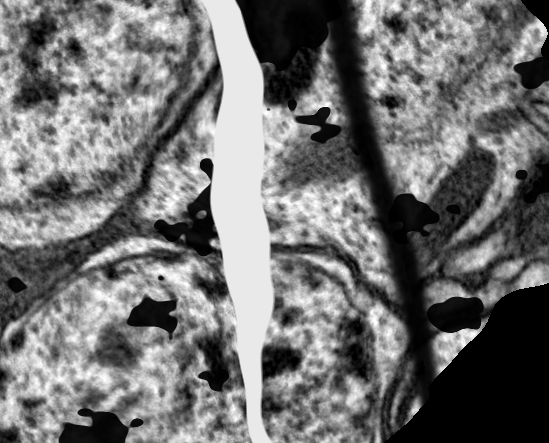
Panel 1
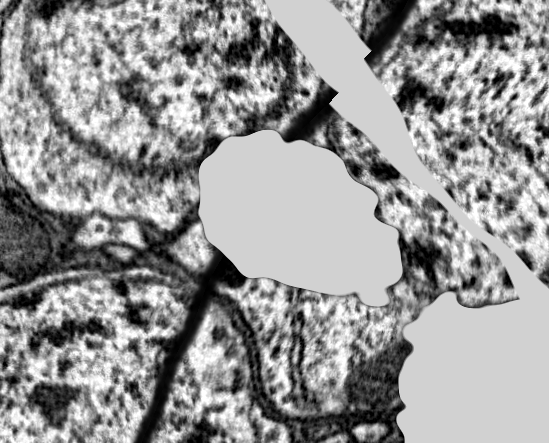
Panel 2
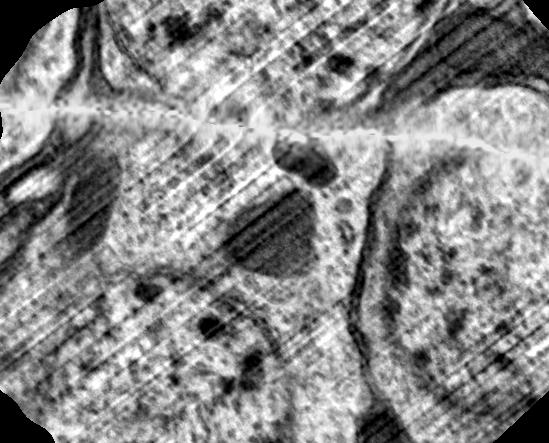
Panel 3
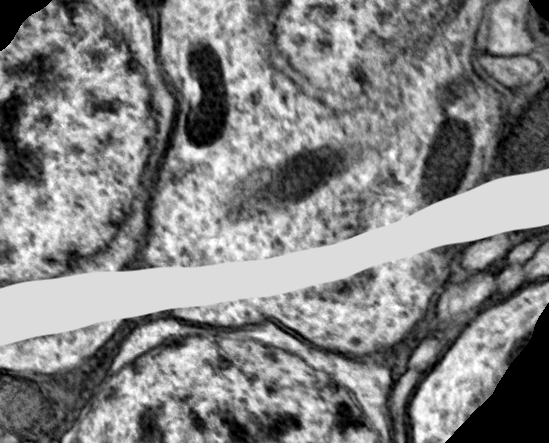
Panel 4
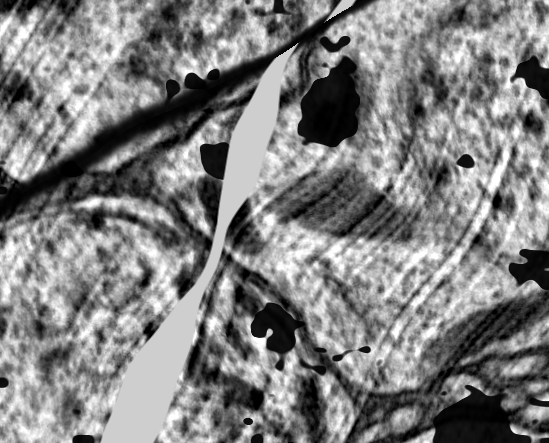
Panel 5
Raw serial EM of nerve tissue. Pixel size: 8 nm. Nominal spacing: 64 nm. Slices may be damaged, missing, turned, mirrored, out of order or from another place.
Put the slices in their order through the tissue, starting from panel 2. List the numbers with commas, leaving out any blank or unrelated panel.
2, 3, 5, 1, 4

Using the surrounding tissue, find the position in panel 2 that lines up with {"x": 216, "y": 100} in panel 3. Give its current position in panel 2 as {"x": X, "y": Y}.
{"x": 220, "y": 357}

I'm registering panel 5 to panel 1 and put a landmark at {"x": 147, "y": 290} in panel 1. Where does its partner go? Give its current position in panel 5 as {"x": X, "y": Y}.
{"x": 126, "y": 262}

